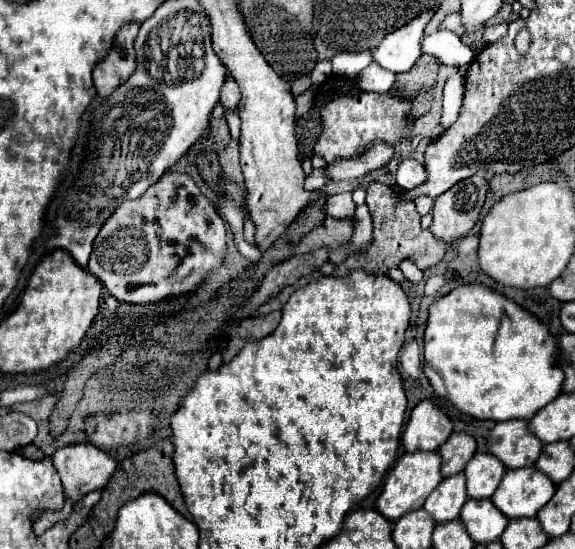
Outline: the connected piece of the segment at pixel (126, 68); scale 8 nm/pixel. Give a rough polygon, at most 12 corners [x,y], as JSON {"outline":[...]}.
{"outline":[[127,22],[93,68],[99,96],[109,96],[135,70],[139,22]]}

